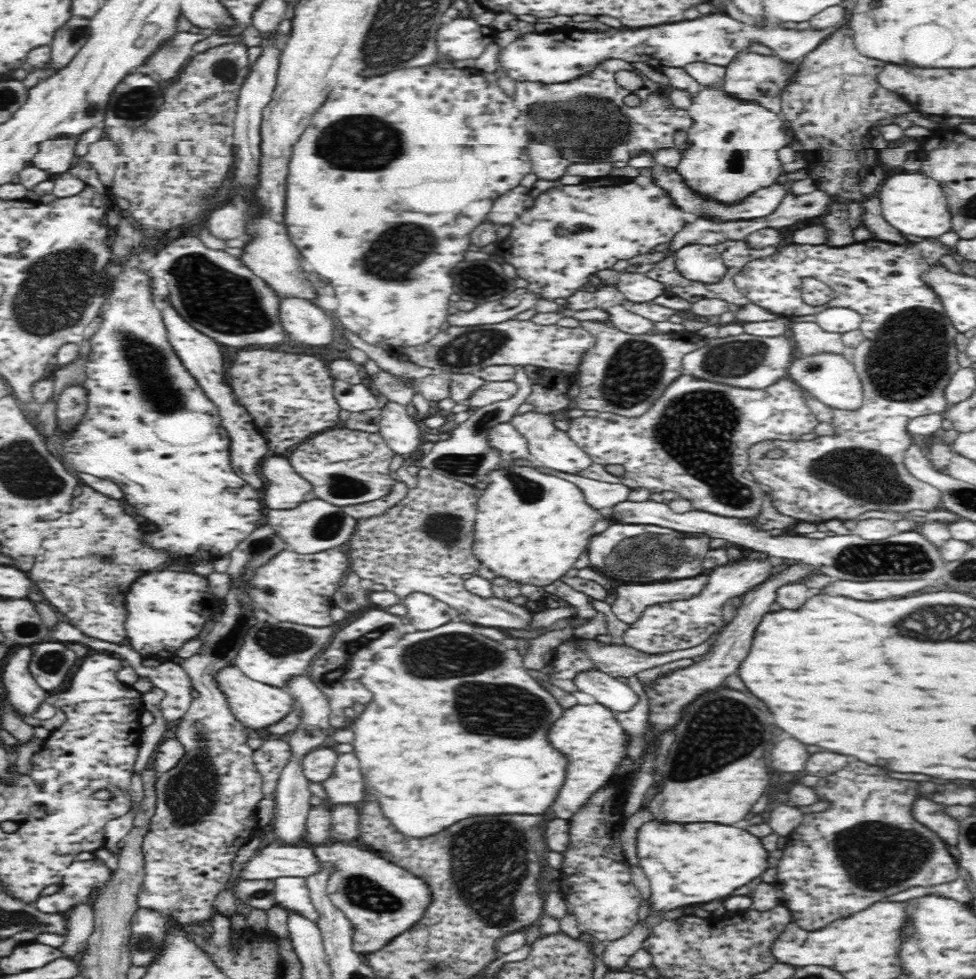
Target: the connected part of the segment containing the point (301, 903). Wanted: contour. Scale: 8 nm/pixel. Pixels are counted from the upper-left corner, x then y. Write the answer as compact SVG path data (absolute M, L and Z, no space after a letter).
M283 876L274 879L273 901L274 906L310 921L315 922L318 917L316 909L312 905L305 877Z

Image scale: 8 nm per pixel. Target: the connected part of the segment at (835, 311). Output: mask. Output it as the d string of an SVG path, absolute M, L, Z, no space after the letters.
M826 308L816 309L814 312L816 323L826 332L844 333L861 328L862 316L850 308Z

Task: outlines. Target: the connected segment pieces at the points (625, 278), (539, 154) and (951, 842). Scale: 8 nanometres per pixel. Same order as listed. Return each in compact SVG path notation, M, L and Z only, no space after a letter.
M625 271L618 273L618 278L615 290L621 298L631 303L650 303L667 293L661 282L647 274Z
M538 142L528 144L528 156L532 162L532 174L544 180L556 180L564 176L568 168L568 160L560 158L558 150L552 146L544 146Z
M914 798L910 806L912 818L928 828L931 832L936 833L940 839L946 842L947 846L957 846L958 844L958 823L957 820L948 814L944 814L942 806L926 802L926 798Z

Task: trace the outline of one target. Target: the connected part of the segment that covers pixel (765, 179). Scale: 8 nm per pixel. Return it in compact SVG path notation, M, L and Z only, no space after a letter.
M701 86L691 97L690 117L696 124L687 132L688 147L681 151L682 160L676 171L686 179L686 183L702 195L714 196L724 202L742 200L757 190L772 186L781 174L783 163L777 159L779 153L789 152L796 140L790 121L781 112L760 105L758 101L749 101L734 97L720 86Z

